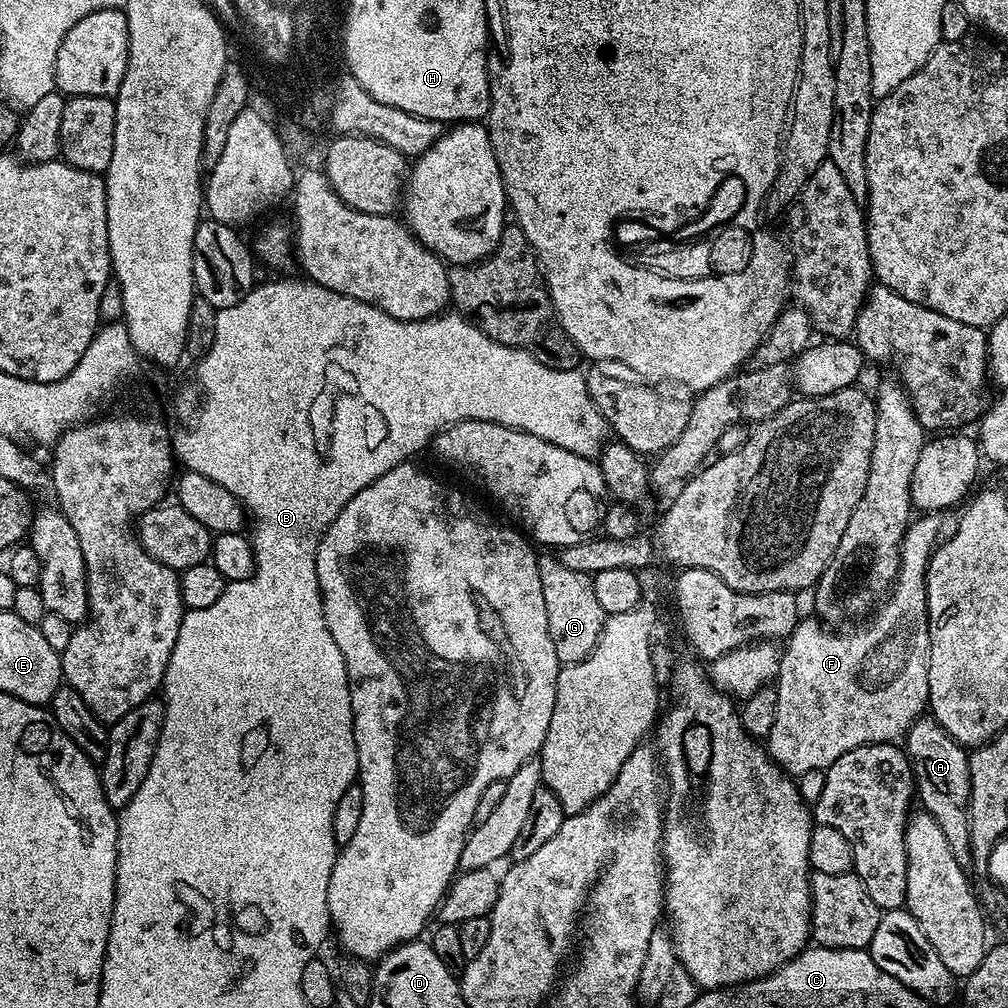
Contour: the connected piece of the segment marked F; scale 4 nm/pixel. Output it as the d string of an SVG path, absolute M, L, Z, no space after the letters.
M920 514L908 525L900 543L900 569L887 597L889 600L871 613L870 619L864 622L869 624L861 623L856 626L861 628L853 632L827 632L824 629L827 627L819 619L801 619L783 641L780 671L776 673L774 681L778 694L778 714L766 737L766 751L793 777L807 777L810 772L826 770L835 760L842 758L842 754L858 746L899 741L907 737L908 727L919 716L925 715L928 708L930 630L924 578L928 561L932 559L938 544L936 535L940 532L940 519L936 514Z

